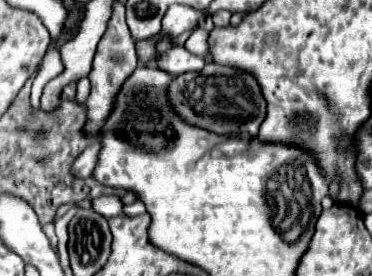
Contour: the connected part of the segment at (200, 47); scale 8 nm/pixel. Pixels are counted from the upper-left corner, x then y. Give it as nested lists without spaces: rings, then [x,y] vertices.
[[[197,27],[191,37],[185,41],[185,49],[189,49],[191,53],[199,55],[199,57],[209,57],[209,47],[207,47],[207,37],[209,37],[209,31]]]

